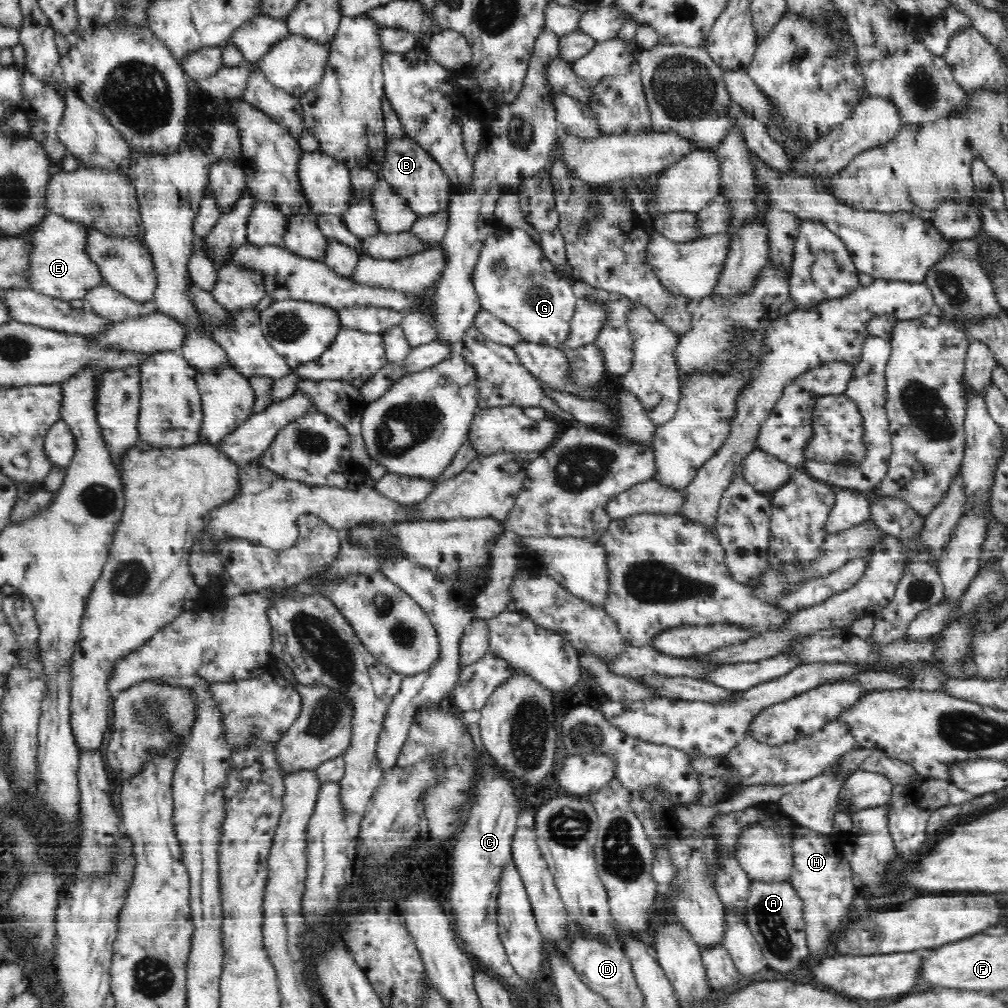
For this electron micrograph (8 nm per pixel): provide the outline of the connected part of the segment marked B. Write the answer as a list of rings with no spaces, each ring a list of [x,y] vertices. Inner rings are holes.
[[[406,132],[400,139],[387,138],[384,157],[386,160],[382,164],[382,179],[392,187],[394,194],[400,195],[408,203],[414,214],[418,217],[428,216],[449,208],[454,190],[451,181],[445,176],[441,166]]]

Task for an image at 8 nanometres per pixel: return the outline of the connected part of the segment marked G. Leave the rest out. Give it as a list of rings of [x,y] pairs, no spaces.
[[[498,224],[495,230],[488,234],[479,250],[471,281],[475,286],[475,293],[478,294],[481,308],[512,327],[524,341],[561,348],[565,338],[570,334],[570,322],[577,303],[577,296],[572,290],[570,280],[558,272],[543,255],[541,244],[536,243],[523,229]]]

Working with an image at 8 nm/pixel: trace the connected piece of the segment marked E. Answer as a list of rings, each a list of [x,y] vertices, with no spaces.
[[[54,213],[46,214],[42,223],[29,236],[29,287],[34,292],[68,303],[84,300],[89,290],[103,283],[97,266],[85,253],[85,238],[89,234],[90,230],[79,222],[66,221]]]

